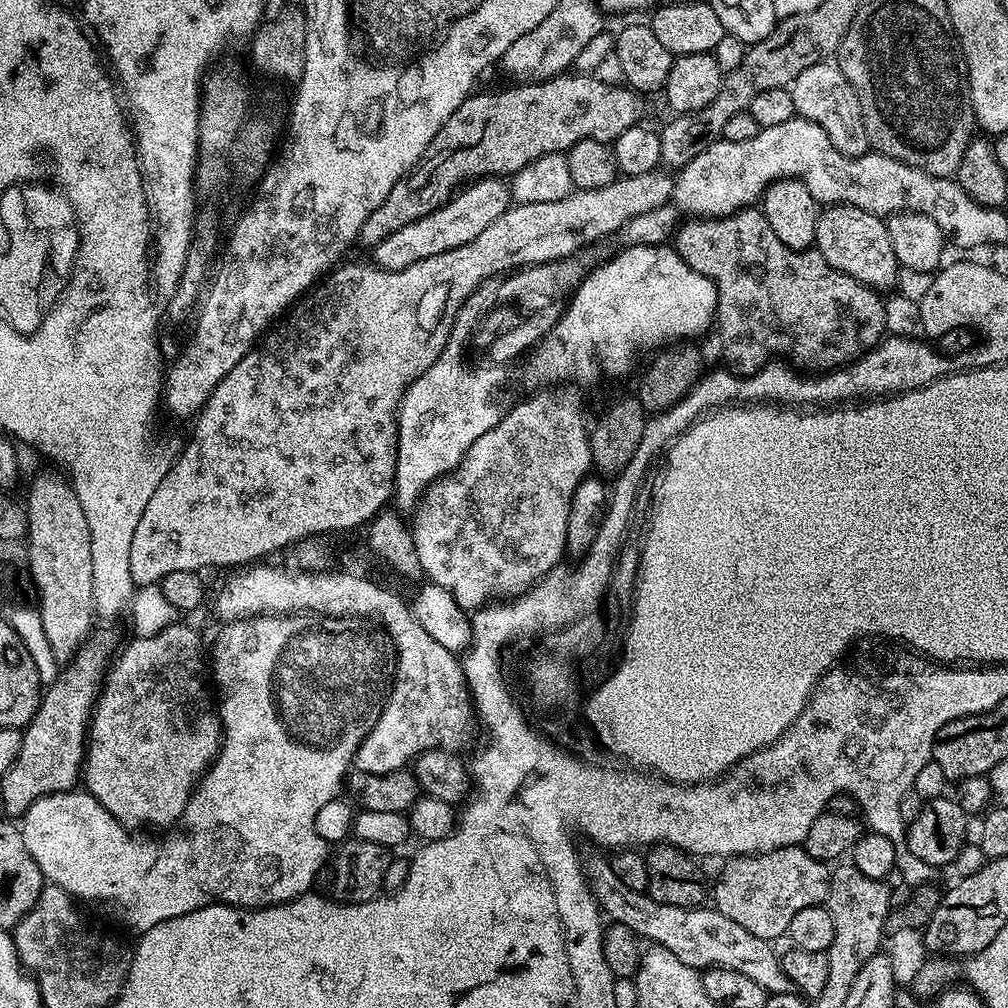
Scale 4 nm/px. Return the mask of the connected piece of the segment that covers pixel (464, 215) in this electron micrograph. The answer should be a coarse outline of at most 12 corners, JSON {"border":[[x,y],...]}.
{"border":[[503,179],[471,181],[374,249],[406,270],[474,242],[510,207]]}

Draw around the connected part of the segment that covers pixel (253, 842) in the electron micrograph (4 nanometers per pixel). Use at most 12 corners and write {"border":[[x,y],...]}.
{"border":[[372,636],[210,644],[220,752],[165,840],[86,790],[19,821],[136,934],[309,891],[390,691]]}

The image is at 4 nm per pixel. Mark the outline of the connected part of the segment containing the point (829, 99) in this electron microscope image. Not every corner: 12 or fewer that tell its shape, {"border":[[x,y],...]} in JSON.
{"border":[[832,62],[792,80],[796,116],[847,156],[870,145],[862,106]]}

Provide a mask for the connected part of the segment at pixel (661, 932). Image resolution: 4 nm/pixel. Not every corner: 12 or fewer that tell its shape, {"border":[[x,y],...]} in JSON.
{"border":[[612,867],[583,873],[611,923],[697,970],[793,991],[767,940],[715,907],[654,902]]}

